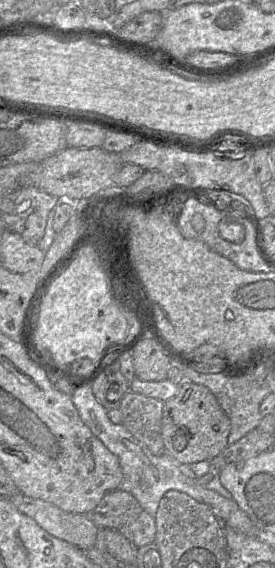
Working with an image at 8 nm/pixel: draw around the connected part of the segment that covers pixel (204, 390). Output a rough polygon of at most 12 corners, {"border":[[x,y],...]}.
{"border":[[190,381],[164,402],[161,435],[179,464],[211,460],[231,422]]}

